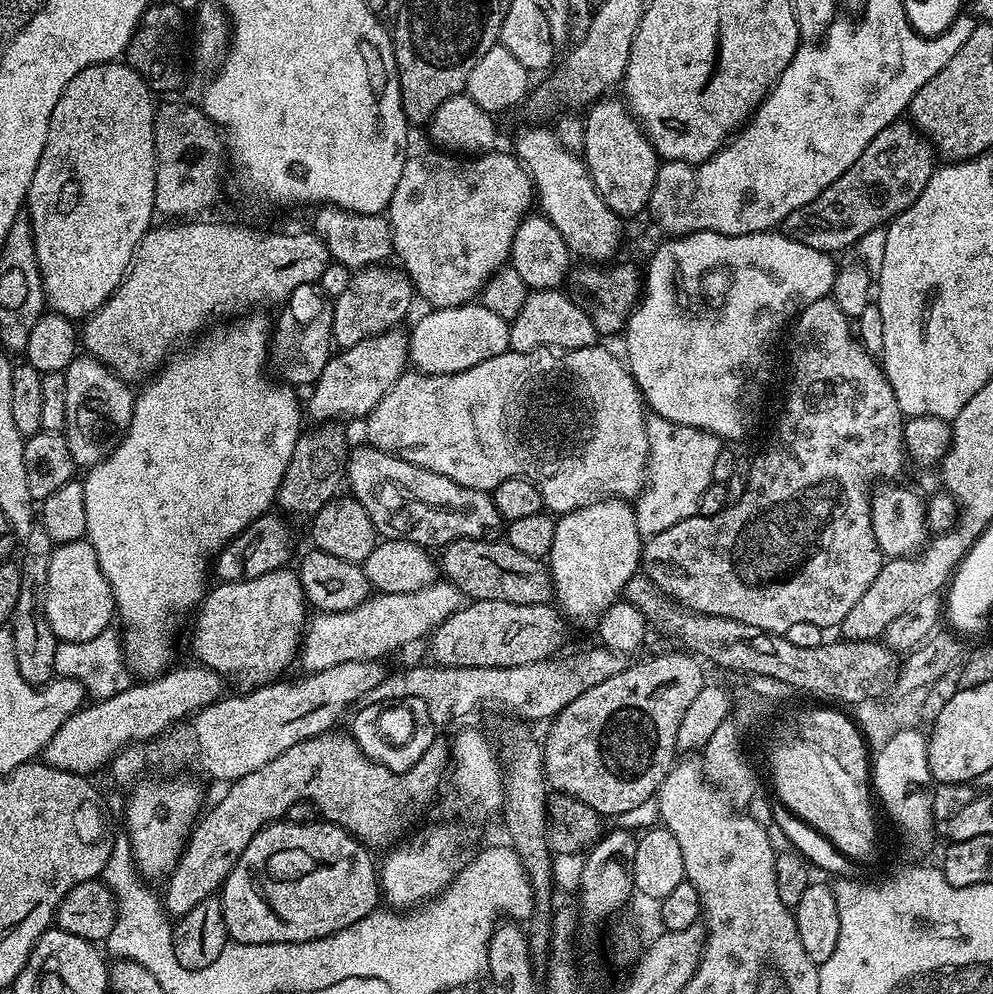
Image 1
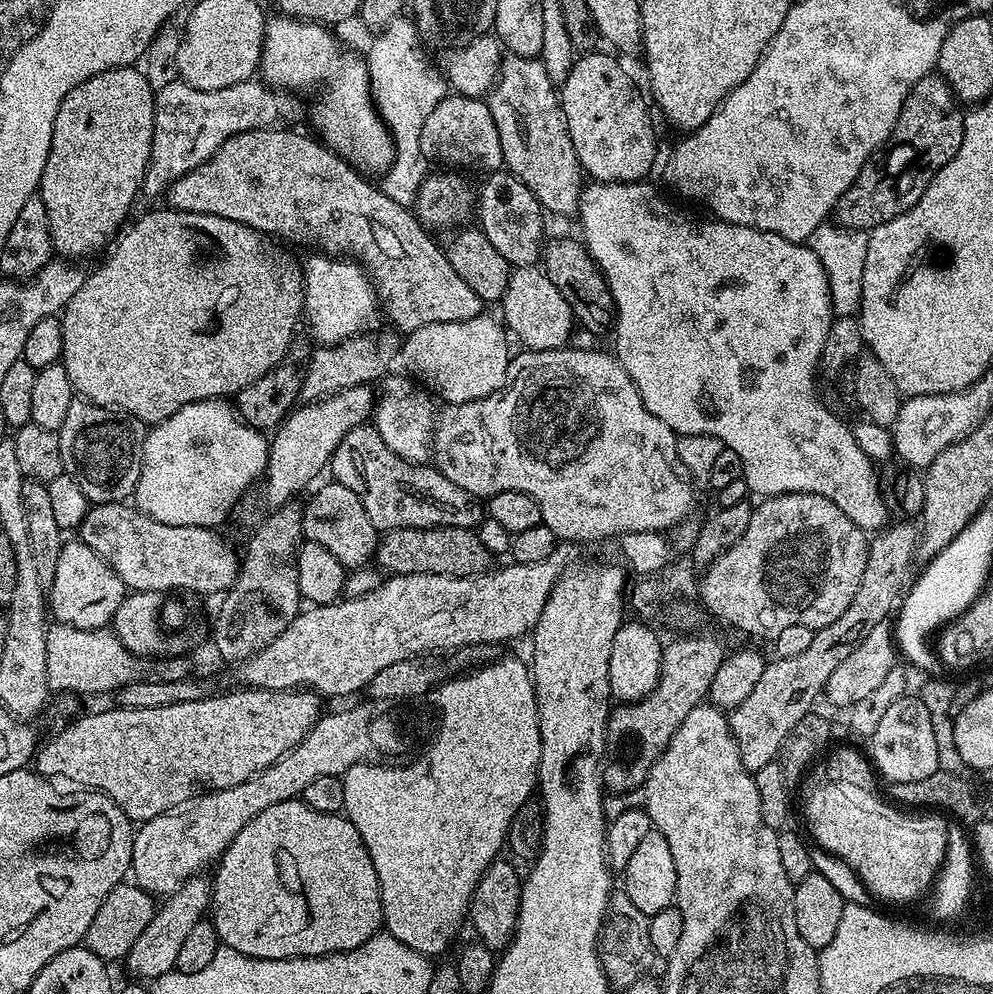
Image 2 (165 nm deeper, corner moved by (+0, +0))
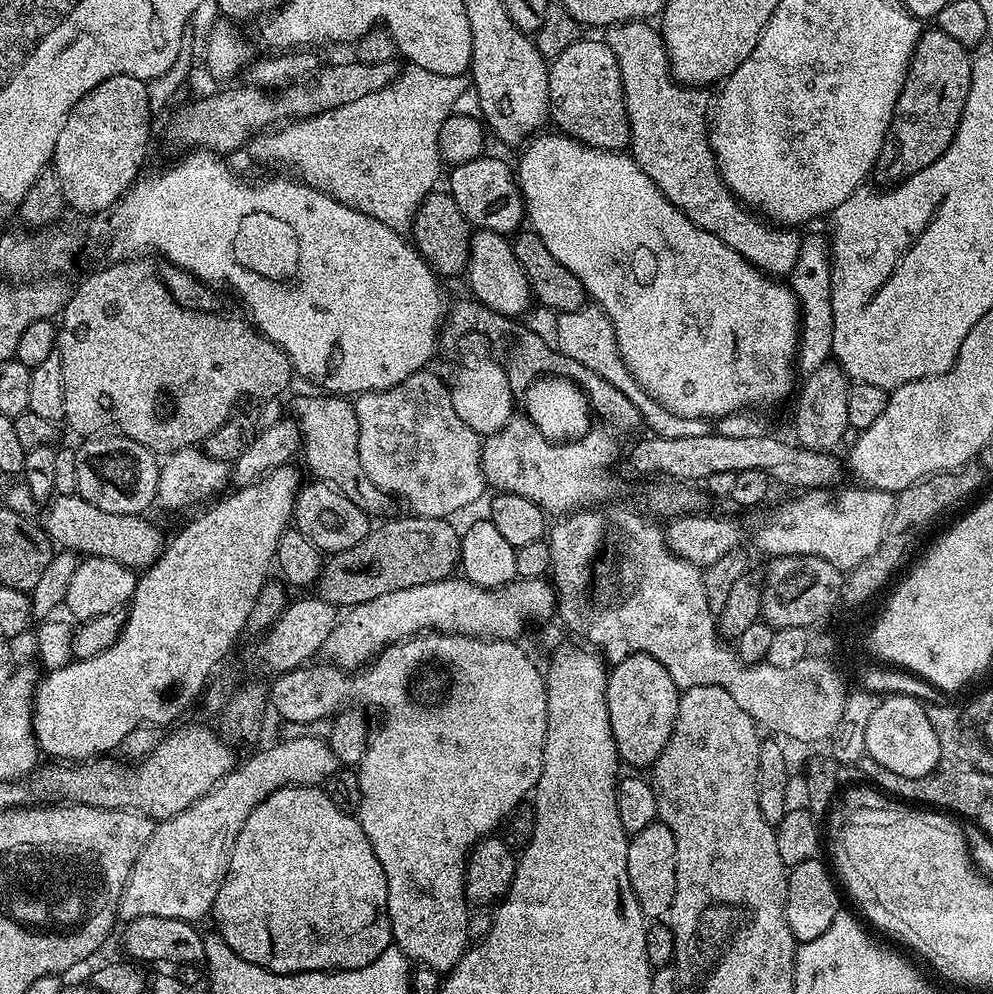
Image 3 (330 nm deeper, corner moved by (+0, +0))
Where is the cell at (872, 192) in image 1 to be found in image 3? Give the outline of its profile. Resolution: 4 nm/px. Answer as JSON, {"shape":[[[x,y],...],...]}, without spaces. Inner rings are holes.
{"shape":[[[935,26],[929,27],[930,30],[921,31],[920,39],[916,44],[916,48],[913,50],[912,61],[909,63],[908,76],[905,78],[905,84],[902,86],[900,97],[897,100],[896,113],[895,113],[895,123],[900,124],[912,124],[908,128],[908,132],[912,136],[924,136],[921,140],[916,140],[912,145],[904,144],[900,148],[900,156],[904,161],[901,162],[900,168],[901,173],[911,174],[916,172],[920,168],[924,168],[930,161],[937,157],[941,156],[944,152],[944,149],[948,147],[951,139],[956,134],[956,126],[960,123],[960,115],[964,113],[964,103],[968,97],[968,91],[970,90],[970,82],[972,81],[972,61],[973,57],[970,55],[969,49],[966,49],[962,46],[962,42],[954,42],[954,38],[950,38],[950,34],[946,34],[941,28]]]}

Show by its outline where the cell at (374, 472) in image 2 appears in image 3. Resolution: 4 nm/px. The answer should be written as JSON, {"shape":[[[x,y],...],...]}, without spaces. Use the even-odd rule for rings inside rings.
{"shape":[[[335,394],[316,395],[320,396],[300,396],[292,404],[291,415],[300,426],[303,467],[308,467],[317,481],[331,484],[346,494],[358,510],[369,514],[382,511],[390,500],[378,486],[374,486],[374,482],[370,482],[370,478],[366,478],[366,470],[362,470],[358,458],[358,418],[353,401]]]}

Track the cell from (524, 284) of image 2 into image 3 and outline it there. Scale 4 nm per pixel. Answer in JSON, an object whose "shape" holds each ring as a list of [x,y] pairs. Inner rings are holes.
{"shape":[[[476,230],[471,233],[468,246],[466,277],[472,287],[471,295],[490,310],[509,318],[520,318],[531,304],[534,304],[532,287],[528,285],[518,258],[514,258],[511,243],[499,232]]]}

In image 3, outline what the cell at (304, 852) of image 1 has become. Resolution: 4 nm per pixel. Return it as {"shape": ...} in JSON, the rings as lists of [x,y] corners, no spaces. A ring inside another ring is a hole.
{"shape":[[[297,784],[270,794],[246,818],[238,838],[233,842],[228,853],[228,866],[219,883],[220,889],[216,901],[212,903],[211,919],[216,919],[215,931],[238,954],[238,958],[246,958],[246,962],[254,962],[254,966],[262,966],[271,972],[286,974],[291,972],[345,972],[358,970],[362,966],[370,966],[382,950],[393,947],[392,927],[388,917],[388,891],[386,890],[386,874],[382,870],[382,862],[378,862],[378,854],[374,854],[374,846],[370,846],[370,838],[362,830],[359,819],[353,813],[343,812],[334,804],[320,786],[307,788]]]}

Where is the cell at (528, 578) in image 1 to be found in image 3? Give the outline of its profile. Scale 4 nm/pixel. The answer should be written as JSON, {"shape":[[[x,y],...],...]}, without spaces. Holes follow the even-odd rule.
{"shape":[[[403,515],[375,525],[358,546],[331,553],[320,570],[318,595],[337,609],[347,610],[394,590],[449,579],[460,562],[461,533],[458,528],[456,532],[453,521],[443,516]]]}

